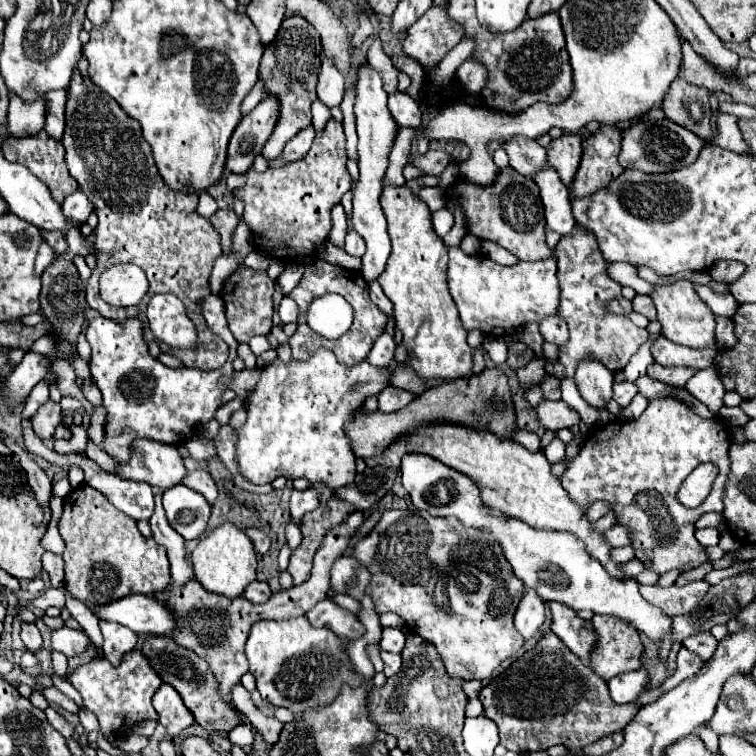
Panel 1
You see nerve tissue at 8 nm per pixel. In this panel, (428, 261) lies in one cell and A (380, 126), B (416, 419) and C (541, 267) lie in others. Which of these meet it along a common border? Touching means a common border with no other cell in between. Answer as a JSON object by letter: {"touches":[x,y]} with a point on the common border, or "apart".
{"A":{"touches":[387,232]},"B":{"touches":[457,378]},"C":{"touches":[451,295]}}

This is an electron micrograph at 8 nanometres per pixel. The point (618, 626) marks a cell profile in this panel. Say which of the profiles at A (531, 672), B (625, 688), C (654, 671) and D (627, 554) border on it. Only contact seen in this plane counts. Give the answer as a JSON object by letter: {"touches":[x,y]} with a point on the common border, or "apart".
{"A":{"touches":[594,671]},"B":{"touches":[622,673]},"C":{"touches":[643,650]},"D":"apart"}

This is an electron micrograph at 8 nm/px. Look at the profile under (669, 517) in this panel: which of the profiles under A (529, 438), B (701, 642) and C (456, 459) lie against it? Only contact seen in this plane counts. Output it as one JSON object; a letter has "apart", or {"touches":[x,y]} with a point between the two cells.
{"A":"apart","B":"apart","C":{"touches":[570,497]}}

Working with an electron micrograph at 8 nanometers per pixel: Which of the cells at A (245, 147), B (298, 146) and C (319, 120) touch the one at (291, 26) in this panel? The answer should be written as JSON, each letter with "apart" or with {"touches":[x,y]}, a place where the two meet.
{"A":{"touches":[276,122]},"B":{"touches":[290,139]},"C":{"touches":[311,110]}}

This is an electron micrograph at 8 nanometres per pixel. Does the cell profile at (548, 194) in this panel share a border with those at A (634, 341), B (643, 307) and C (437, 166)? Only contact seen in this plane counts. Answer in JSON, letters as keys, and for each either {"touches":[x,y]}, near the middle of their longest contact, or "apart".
{"A":{"touches":[571,232]},"B":"apart","C":"apart"}

